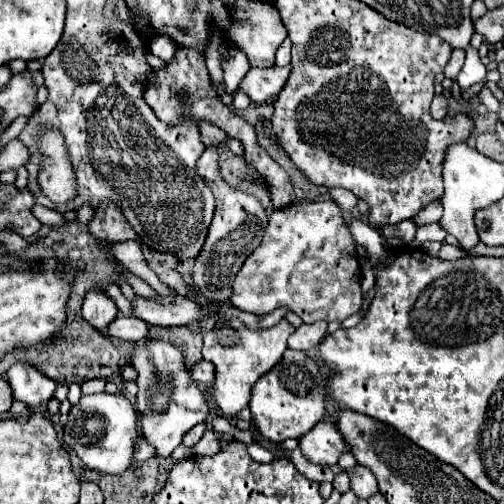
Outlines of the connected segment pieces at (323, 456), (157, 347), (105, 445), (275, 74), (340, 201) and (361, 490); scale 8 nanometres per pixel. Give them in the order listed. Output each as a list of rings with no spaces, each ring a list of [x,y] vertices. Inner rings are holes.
[[[321,422],[305,436],[301,436],[299,448],[309,462],[323,466],[333,466],[345,452],[351,452],[337,426],[329,422]]]
[[[153,338],[137,342],[131,362],[139,372],[135,382],[139,386],[137,412],[141,420],[141,436],[155,448],[159,458],[169,458],[171,452],[181,444],[183,434],[209,416],[207,400],[203,398],[197,382],[191,380],[177,346]]]
[[[93,394],[81,396],[81,400],[71,408],[69,422],[63,428],[65,444],[75,450],[81,462],[105,474],[121,474],[131,464],[133,442],[137,438],[137,412],[133,404],[123,394]]]
[[[273,66],[269,70],[251,68],[245,78],[239,84],[239,90],[243,90],[255,104],[261,104],[273,96],[277,96],[285,82],[289,80],[291,66]]]
[[[329,188],[329,192],[331,192],[331,198],[335,200],[335,204],[341,210],[345,210],[345,212],[353,212],[355,210],[359,200],[357,200],[357,196],[353,192],[349,192],[345,188]]]
[[[355,466],[351,472],[349,472],[349,478],[351,478],[351,490],[359,496],[359,498],[363,498],[363,500],[367,500],[367,498],[371,498],[373,494],[377,494],[379,492],[379,486],[377,486],[377,480],[375,480],[375,476],[369,472],[369,468],[365,468],[365,466]]]

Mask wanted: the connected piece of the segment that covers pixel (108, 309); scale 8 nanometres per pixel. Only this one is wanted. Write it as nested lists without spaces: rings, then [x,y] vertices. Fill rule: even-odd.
[[[87,292],[85,300],[83,300],[83,318],[87,318],[87,322],[105,332],[109,328],[109,324],[117,318],[119,310],[115,306],[115,302],[105,296],[103,292]]]

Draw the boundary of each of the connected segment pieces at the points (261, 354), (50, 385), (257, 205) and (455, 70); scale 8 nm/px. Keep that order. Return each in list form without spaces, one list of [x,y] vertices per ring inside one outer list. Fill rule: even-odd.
[[[219,320],[217,326],[203,336],[203,360],[215,364],[215,382],[213,382],[213,400],[225,416],[235,416],[247,408],[251,398],[253,384],[267,374],[277,362],[281,362],[287,350],[287,338],[295,328],[281,320],[277,326],[253,332],[245,328],[239,320]]]
[[[15,364],[7,372],[7,378],[15,400],[23,402],[29,408],[45,406],[55,396],[57,384],[29,364]]]
[[[207,148],[201,154],[201,158],[197,160],[197,172],[203,178],[203,182],[213,190],[213,196],[217,200],[217,208],[215,208],[215,216],[209,226],[207,240],[205,240],[199,256],[195,258],[195,266],[193,266],[193,274],[191,274],[197,294],[205,296],[209,302],[225,302],[231,298],[233,280],[235,280],[243,260],[259,246],[261,236],[265,232],[265,224],[267,224],[265,208],[261,206],[261,202],[255,196],[241,194],[223,182],[221,174],[219,174],[217,158],[219,158],[217,148]]]
[[[453,49],[453,54],[451,54],[451,78],[457,78],[457,74],[461,72],[465,56],[463,49]]]

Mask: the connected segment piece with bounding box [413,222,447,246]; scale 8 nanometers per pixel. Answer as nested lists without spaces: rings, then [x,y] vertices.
[[[439,222],[421,226],[417,229],[417,240],[413,246],[421,246],[426,241],[442,242],[446,236],[447,233],[441,228]]]

